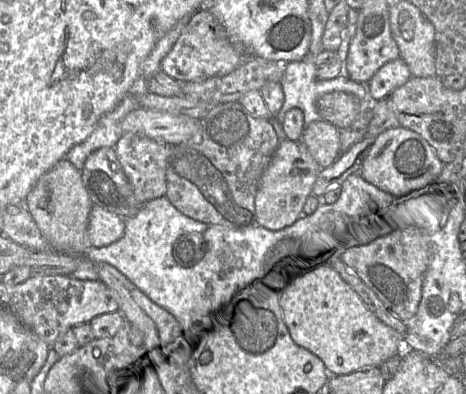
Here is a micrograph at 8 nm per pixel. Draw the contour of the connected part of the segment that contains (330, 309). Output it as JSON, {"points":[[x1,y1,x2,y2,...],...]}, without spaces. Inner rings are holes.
{"points":[[332,267,311,270,283,287,278,292,278,303,281,317,294,343,319,357,334,375,348,375,363,367,379,367,389,358,398,355,403,348,403,337,380,321]]}

